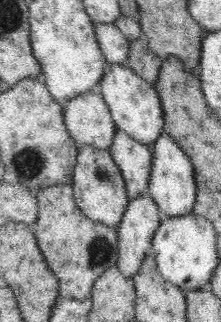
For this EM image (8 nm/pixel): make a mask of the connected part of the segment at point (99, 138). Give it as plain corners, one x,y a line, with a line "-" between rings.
97,90
78,94
66,101
61,114
68,134
77,144
110,149
118,128
104,97

